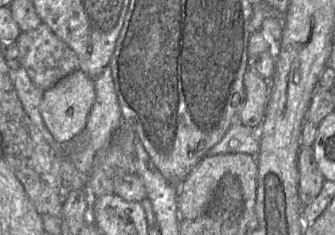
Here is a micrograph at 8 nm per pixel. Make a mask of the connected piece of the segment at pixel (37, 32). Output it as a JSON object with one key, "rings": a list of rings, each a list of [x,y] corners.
{"rings":[[[44,23],[34,30],[21,33],[16,42],[19,47],[18,61],[32,82],[43,91],[49,90],[69,74],[79,70],[76,53]]]}

